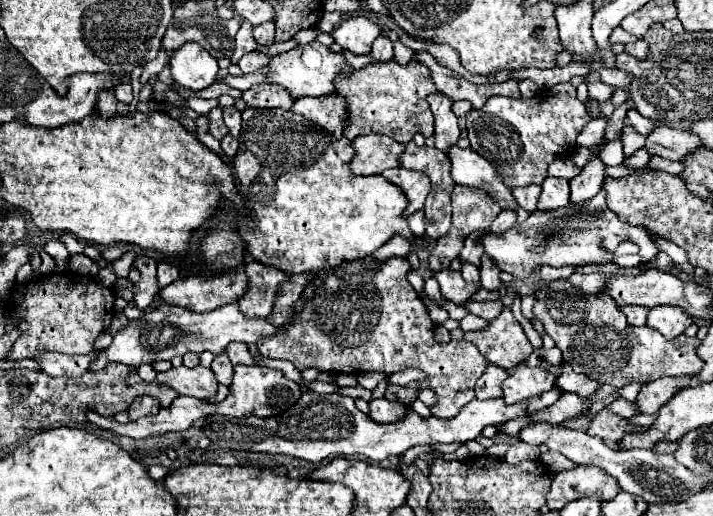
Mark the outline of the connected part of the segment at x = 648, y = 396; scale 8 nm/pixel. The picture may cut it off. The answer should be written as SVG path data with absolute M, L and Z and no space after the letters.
M661 377L647 383L635 399L637 413L655 415L659 407L665 405L671 399L671 395L675 395L675 389L683 389L689 385L693 385L691 377Z

